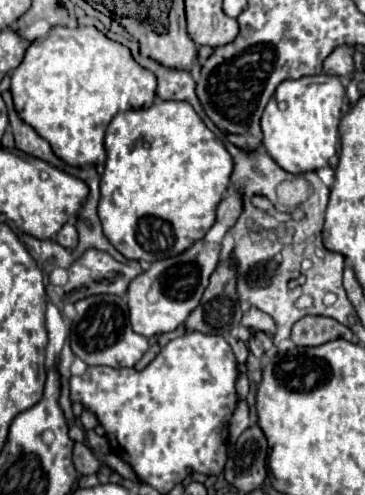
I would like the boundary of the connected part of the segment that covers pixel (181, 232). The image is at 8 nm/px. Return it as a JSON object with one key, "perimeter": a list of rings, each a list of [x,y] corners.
{"perimeter":[[[162,102],[162,104],[152,104],[150,108],[144,110],[128,110],[128,112],[120,112],[114,116],[114,120],[110,122],[108,130],[106,130],[106,170],[102,174],[100,186],[102,186],[102,196],[100,196],[100,204],[98,204],[98,216],[102,222],[102,230],[104,236],[112,242],[112,246],[128,260],[146,260],[146,262],[156,262],[156,260],[164,260],[164,258],[172,258],[178,254],[184,254],[190,246],[194,246],[200,238],[204,238],[204,234],[212,228],[212,222],[216,220],[216,208],[220,204],[220,200],[224,198],[228,184],[230,184],[230,176],[234,170],[234,160],[228,154],[228,150],[224,148],[224,144],[206,128],[206,124],[200,120],[200,116],[194,112],[194,108],[188,102]]]}

